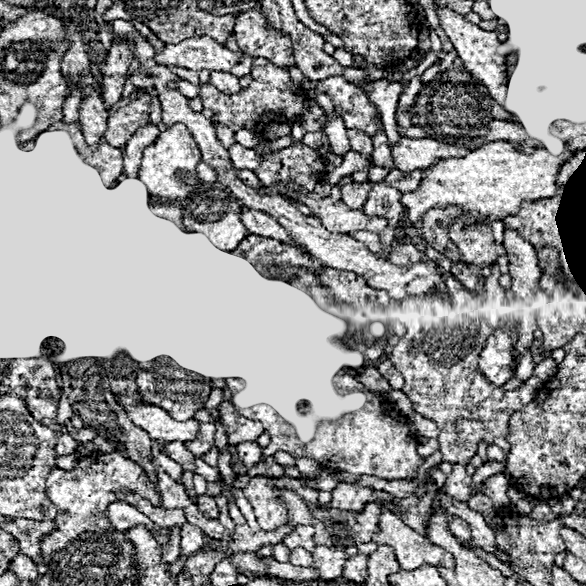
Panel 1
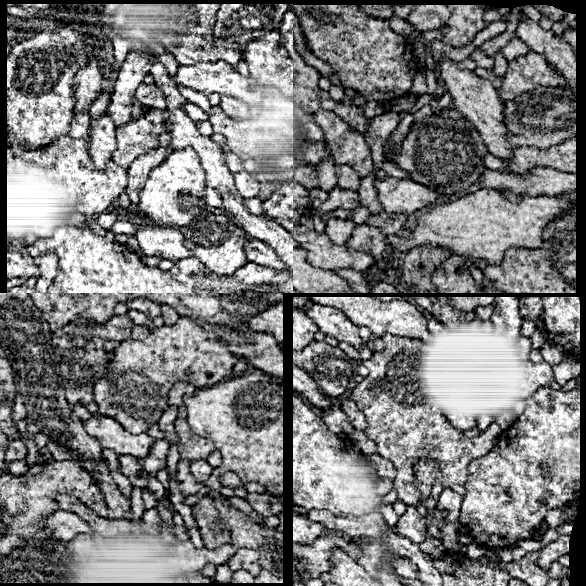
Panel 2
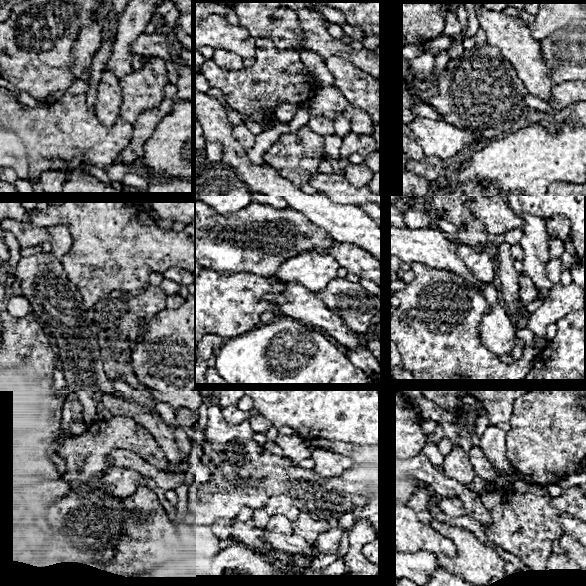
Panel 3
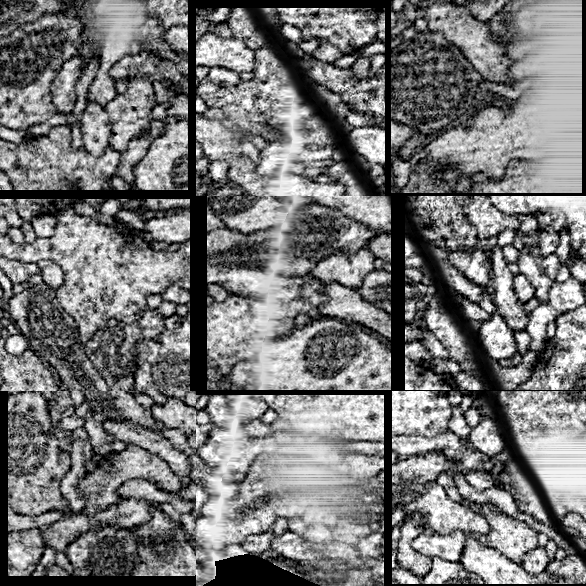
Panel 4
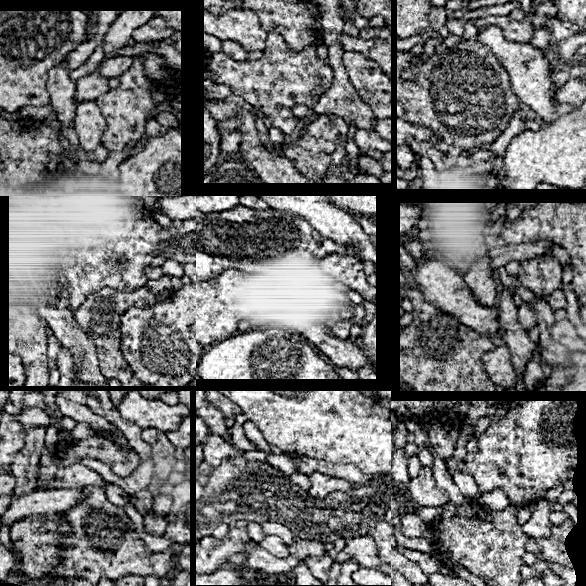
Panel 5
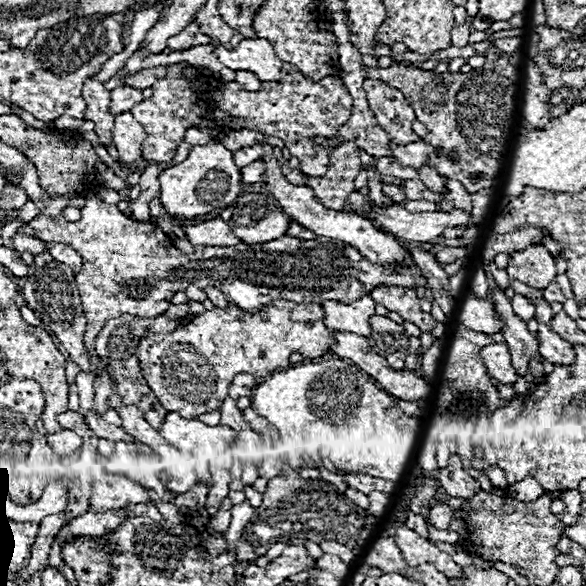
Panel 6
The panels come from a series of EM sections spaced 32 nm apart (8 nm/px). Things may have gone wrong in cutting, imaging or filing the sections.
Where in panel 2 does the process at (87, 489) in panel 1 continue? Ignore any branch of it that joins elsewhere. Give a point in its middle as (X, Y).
(27, 565)

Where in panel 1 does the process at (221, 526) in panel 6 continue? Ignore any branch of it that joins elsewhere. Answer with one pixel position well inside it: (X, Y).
(192, 538)

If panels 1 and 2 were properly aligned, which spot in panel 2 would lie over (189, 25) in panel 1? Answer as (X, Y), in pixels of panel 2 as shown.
(203, 49)

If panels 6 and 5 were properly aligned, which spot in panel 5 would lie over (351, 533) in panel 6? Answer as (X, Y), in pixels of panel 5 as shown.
(294, 515)

